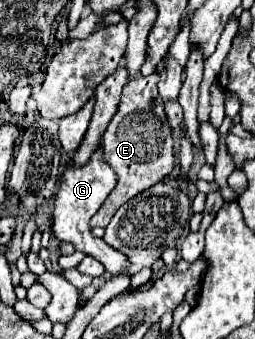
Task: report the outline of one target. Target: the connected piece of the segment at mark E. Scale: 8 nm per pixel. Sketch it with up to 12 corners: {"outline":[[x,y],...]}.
{"outline":[[159,74],[129,80],[103,134],[117,184],[91,218],[105,228],[173,170]]}

